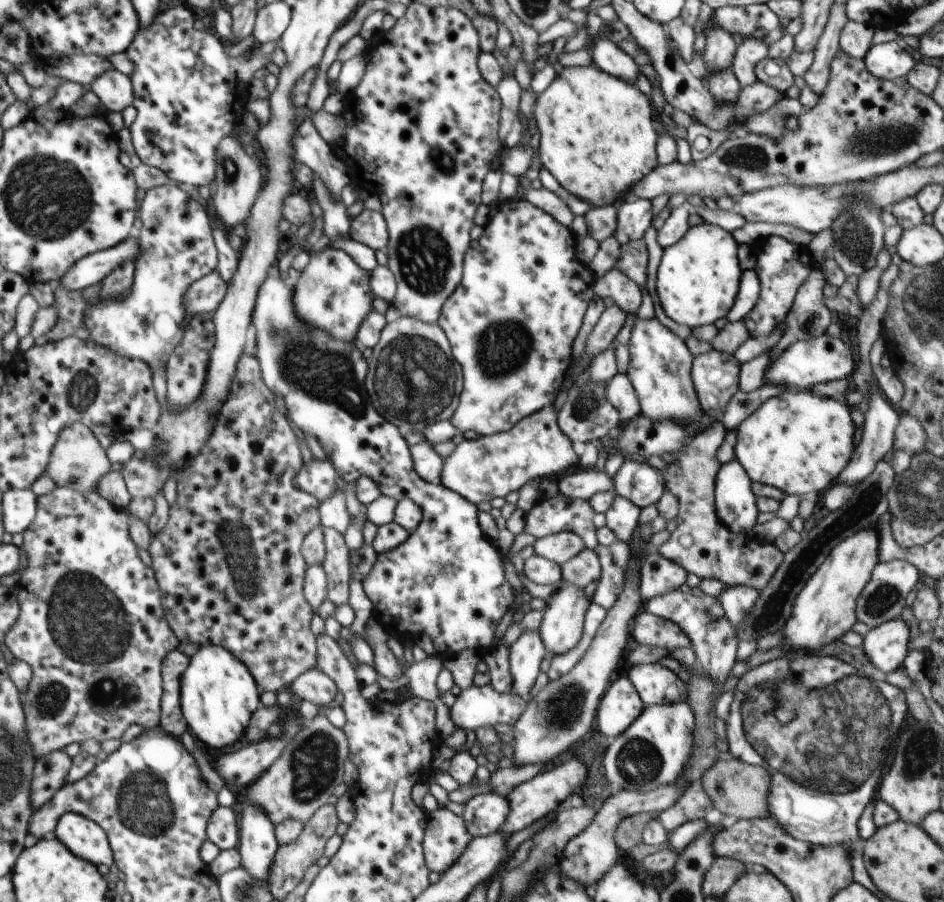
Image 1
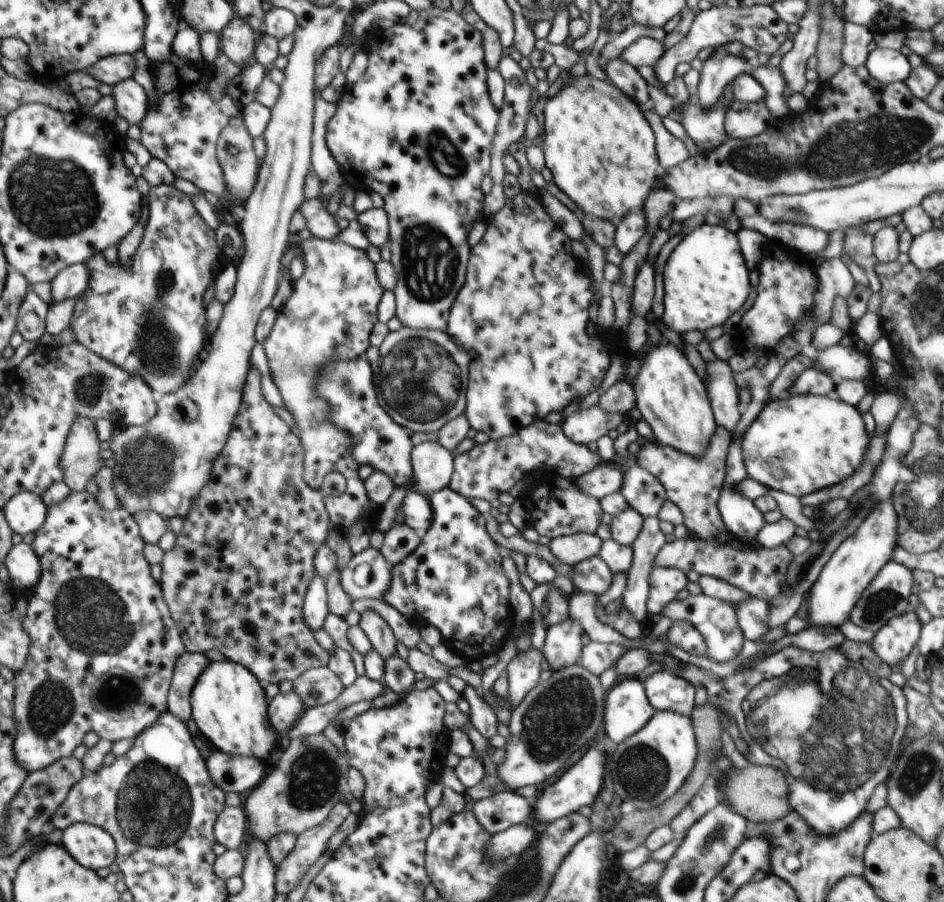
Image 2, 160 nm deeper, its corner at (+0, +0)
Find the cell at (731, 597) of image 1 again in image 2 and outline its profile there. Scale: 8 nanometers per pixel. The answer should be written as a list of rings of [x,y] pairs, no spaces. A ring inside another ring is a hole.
[[[748,596],[734,605],[736,620],[747,640],[756,642],[766,635],[768,630],[768,603],[760,598]]]

